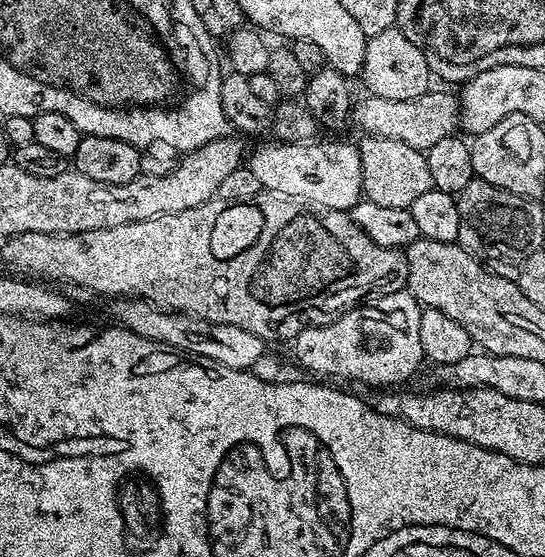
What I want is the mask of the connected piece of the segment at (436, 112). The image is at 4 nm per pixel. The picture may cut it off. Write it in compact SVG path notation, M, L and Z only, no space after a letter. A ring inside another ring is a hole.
M427 91L424 95L416 95L416 99L380 99L369 95L363 96L363 101L353 102L352 121L354 119L363 129L363 134L384 139L400 139L400 143L408 143L408 147L425 151L432 147L432 143L440 143L440 139L451 136L460 125L457 96L453 92L434 92Z

